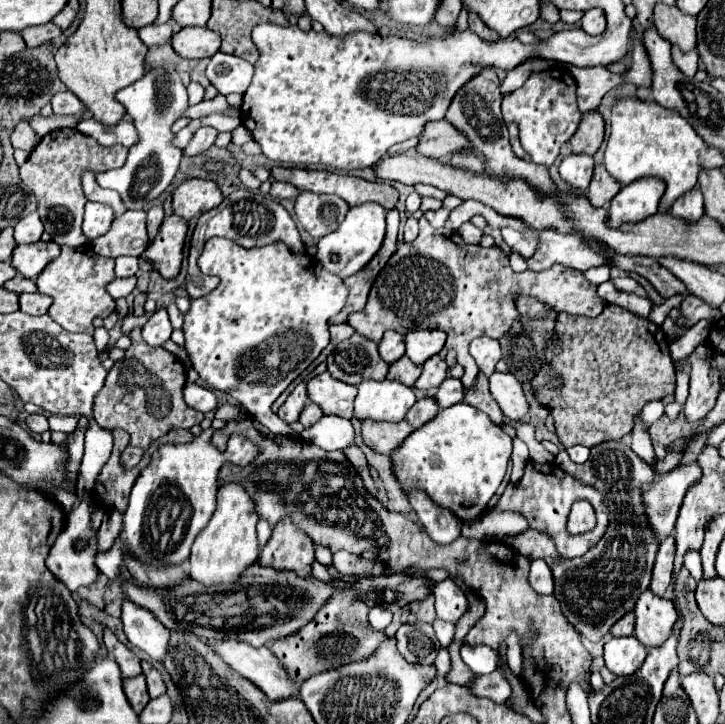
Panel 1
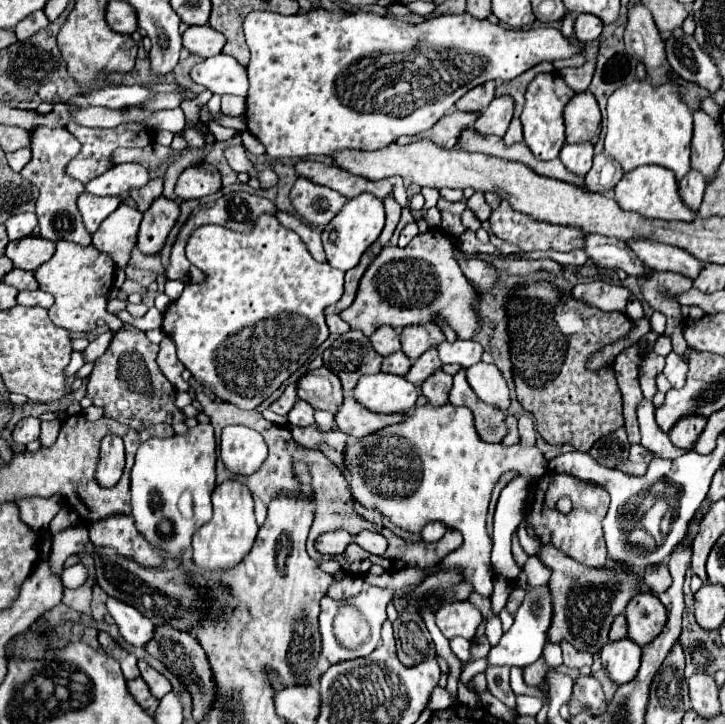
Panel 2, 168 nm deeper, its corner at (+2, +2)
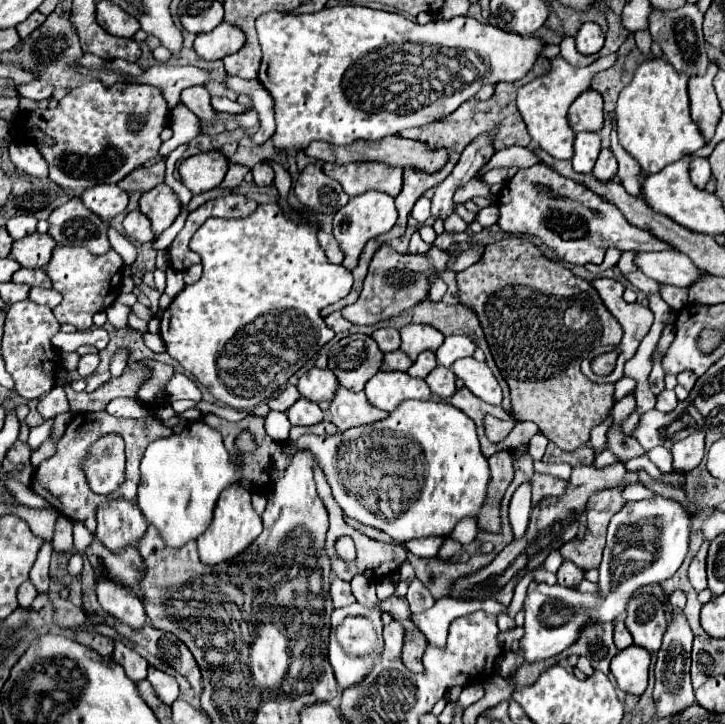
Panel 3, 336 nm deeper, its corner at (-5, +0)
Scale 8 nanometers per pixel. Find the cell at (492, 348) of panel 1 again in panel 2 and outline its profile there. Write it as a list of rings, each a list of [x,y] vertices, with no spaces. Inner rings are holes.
[[[456,339],[454,343],[440,343],[438,345],[438,355],[440,355],[440,361],[446,365],[446,363],[456,363],[460,367],[470,367],[470,363],[478,363],[480,361],[480,355],[484,353],[482,345],[476,343],[476,341],[462,341],[462,339]]]

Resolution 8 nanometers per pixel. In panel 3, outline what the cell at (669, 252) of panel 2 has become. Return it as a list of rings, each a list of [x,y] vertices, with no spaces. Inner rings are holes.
[[[539,163],[527,169],[519,169],[501,189],[497,207],[501,211],[499,215],[499,229],[507,231],[511,235],[525,235],[525,237],[537,237],[545,247],[549,247],[561,261],[573,263],[573,265],[585,265],[589,263],[601,263],[607,249],[615,247],[621,253],[625,251],[657,251],[657,249],[673,249],[669,243],[659,241],[653,233],[643,231],[621,215],[621,211],[607,203],[603,197],[595,195],[591,189],[585,185],[579,185],[557,171],[549,169],[547,165]],[[537,187],[549,187],[553,193],[561,199],[549,199]],[[591,211],[599,211],[595,217]]]

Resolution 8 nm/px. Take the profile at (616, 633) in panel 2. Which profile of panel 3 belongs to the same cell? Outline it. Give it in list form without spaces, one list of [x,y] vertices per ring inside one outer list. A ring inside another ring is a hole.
[[[621,615],[617,619],[617,625],[615,625],[615,645],[617,645],[617,649],[625,649],[631,643],[633,643],[631,641],[631,633],[625,629],[625,617]]]

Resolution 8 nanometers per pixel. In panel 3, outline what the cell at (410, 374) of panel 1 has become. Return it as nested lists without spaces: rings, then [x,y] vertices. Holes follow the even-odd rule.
[[[391,351],[385,355],[381,371],[407,371],[413,365],[413,361],[403,351]]]

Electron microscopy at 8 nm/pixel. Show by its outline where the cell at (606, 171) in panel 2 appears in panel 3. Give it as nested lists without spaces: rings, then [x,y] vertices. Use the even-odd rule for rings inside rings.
[[[601,149],[599,159],[595,163],[595,169],[593,169],[593,177],[601,183],[607,183],[615,175],[617,175],[617,159],[613,157],[613,153],[609,149]]]

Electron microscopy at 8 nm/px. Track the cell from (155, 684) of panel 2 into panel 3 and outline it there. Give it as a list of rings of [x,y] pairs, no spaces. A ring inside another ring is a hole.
[[[149,667],[147,681],[153,685],[157,697],[159,697],[163,703],[171,705],[171,703],[179,697],[179,685],[177,685],[177,681],[175,681],[171,675],[167,675],[167,673],[163,673],[163,671],[155,669],[155,667]]]

